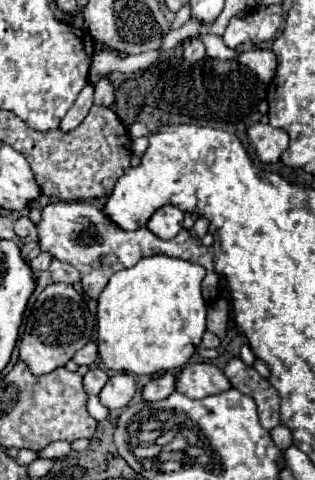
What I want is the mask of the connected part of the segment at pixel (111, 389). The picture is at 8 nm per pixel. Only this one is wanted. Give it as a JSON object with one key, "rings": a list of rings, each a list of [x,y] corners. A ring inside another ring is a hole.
{"rings":[[[114,375],[108,379],[98,397],[100,403],[112,411],[112,409],[124,409],[134,397],[134,393],[136,393],[136,383],[130,375]]]}

